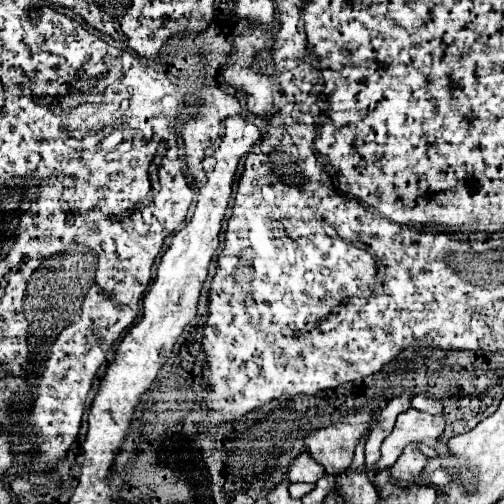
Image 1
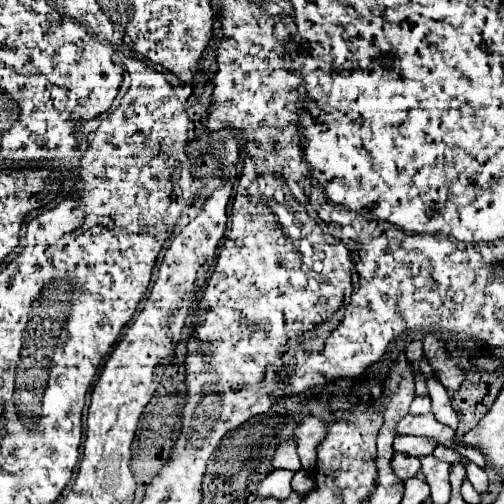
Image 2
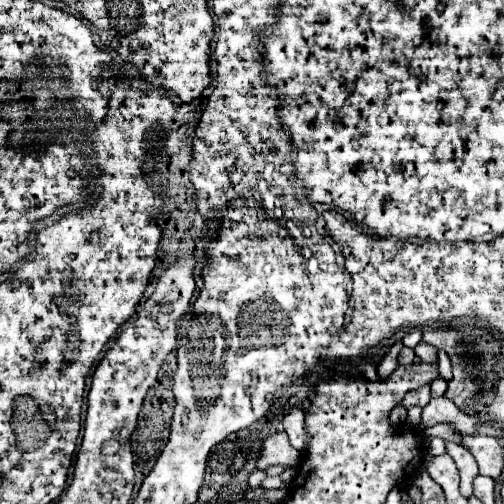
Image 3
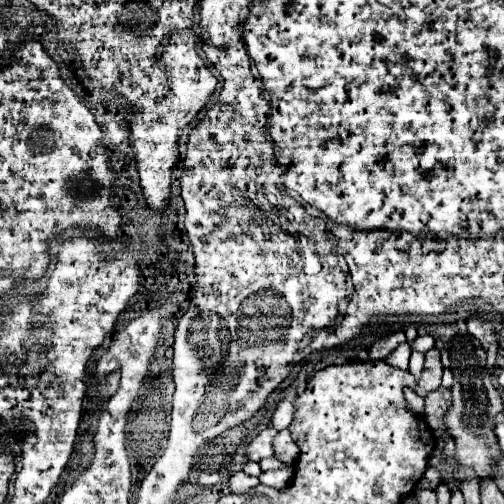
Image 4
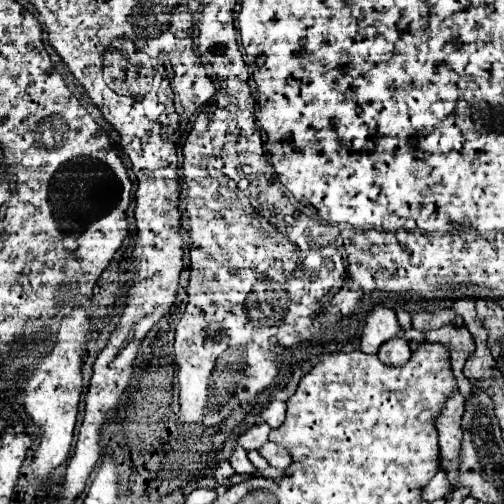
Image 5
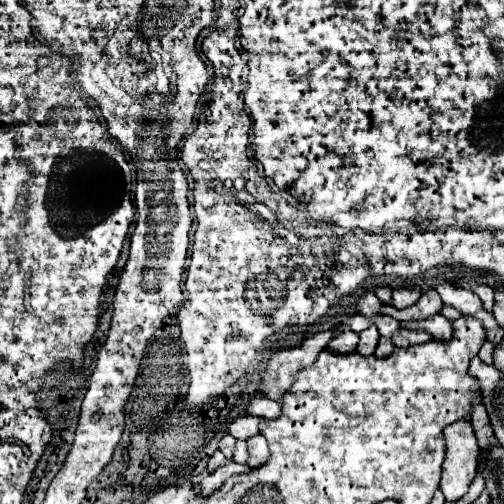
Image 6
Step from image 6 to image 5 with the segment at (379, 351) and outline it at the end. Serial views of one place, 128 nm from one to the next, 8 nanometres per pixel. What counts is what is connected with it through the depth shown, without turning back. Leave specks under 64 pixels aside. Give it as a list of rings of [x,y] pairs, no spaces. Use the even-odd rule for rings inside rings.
[[[402,336],[398,340],[384,342],[378,352],[378,358],[390,366],[404,366],[410,360],[410,356],[412,356],[412,352],[410,352],[408,340],[404,340]]]

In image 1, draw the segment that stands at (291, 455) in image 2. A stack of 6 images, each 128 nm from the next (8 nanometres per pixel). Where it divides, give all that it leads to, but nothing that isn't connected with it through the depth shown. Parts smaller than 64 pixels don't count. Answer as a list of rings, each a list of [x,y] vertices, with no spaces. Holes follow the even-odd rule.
[[[302,452],[302,456],[298,456],[298,458],[290,464],[290,480],[292,480],[292,482],[315,484],[324,474],[324,467],[310,458],[308,452]]]

